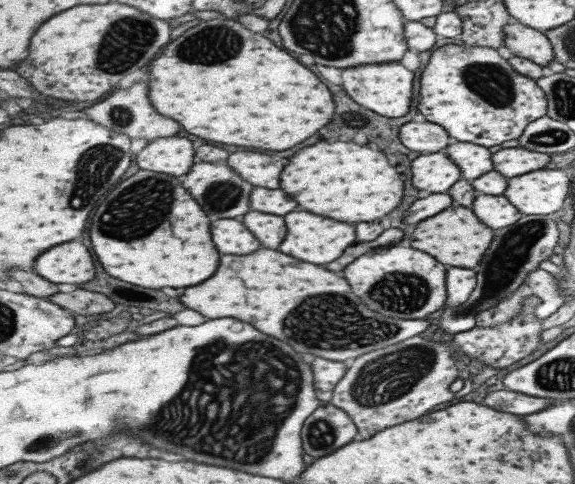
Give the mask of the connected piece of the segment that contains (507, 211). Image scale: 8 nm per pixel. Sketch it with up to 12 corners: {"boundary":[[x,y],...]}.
{"boundary":[[479,194],[471,207],[493,229],[523,214],[505,195]]}

